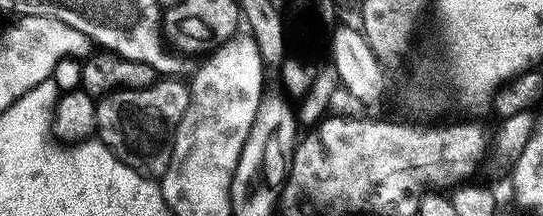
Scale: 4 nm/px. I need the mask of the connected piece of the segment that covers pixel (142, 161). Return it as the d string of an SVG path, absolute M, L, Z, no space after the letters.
M159 79L144 89L116 87L98 98L95 107L98 140L144 177L162 178L171 162L175 132L191 102L191 90L181 82Z

